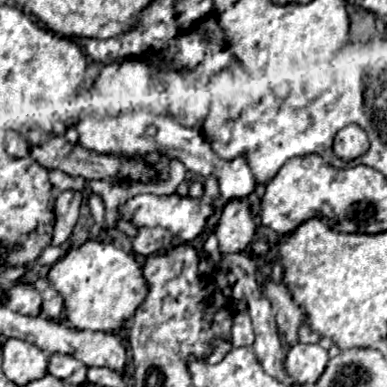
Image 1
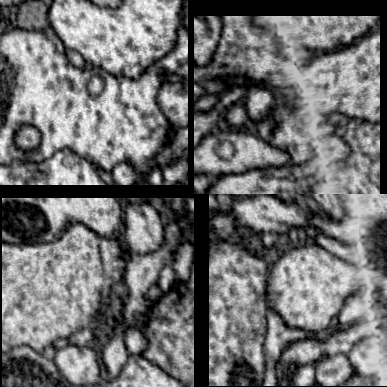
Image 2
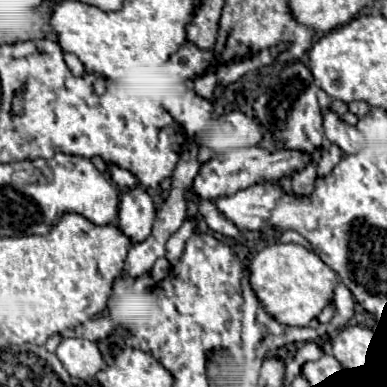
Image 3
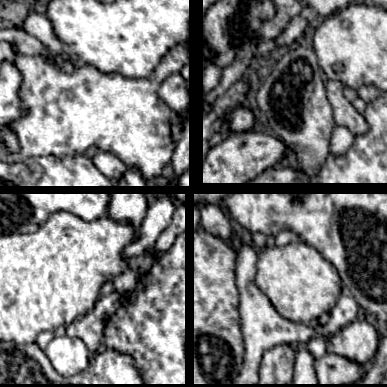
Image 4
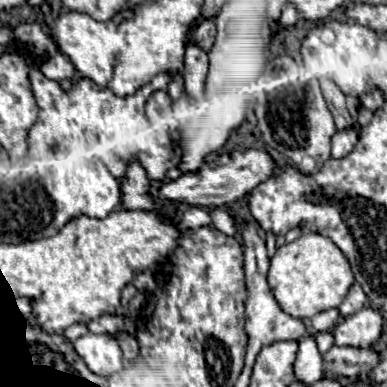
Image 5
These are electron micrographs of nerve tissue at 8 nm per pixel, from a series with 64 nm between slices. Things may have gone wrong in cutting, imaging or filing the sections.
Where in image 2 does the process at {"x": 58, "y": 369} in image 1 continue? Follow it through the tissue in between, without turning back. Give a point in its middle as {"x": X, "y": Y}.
{"x": 331, "y": 372}

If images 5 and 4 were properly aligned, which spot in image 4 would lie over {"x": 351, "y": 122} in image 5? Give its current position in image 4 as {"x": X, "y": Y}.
{"x": 347, "y": 111}

